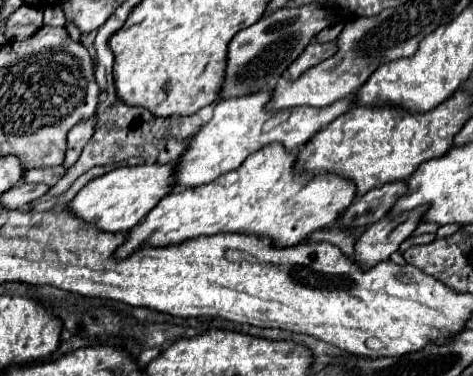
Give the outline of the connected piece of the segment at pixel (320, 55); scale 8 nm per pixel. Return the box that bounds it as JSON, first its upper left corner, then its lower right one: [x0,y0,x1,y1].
[287,41,337,79]

